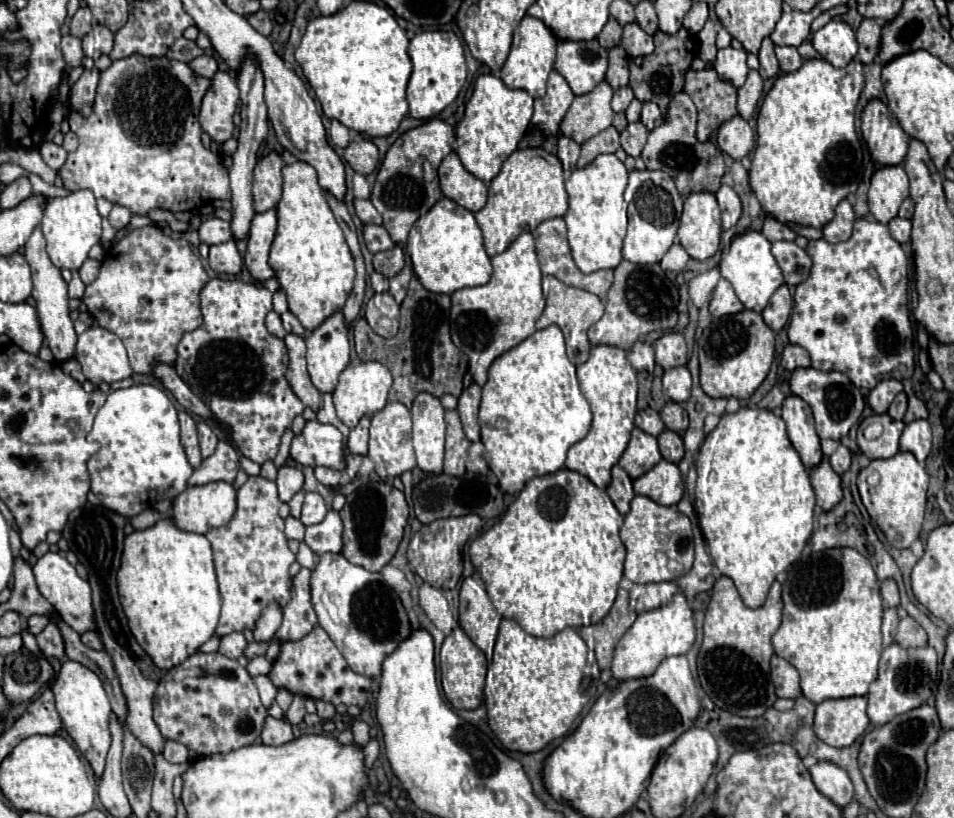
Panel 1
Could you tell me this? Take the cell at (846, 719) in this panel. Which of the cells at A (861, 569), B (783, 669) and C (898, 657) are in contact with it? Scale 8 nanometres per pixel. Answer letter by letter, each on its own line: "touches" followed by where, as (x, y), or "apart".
A: touches (841, 697)
B: apart
C: touches (866, 711)

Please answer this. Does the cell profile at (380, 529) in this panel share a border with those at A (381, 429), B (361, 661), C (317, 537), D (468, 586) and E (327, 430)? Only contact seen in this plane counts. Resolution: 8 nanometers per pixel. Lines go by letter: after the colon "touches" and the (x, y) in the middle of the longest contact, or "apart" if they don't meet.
A: touches (385, 480)
B: touches (359, 565)
C: touches (342, 531)
D: apart
E: apart

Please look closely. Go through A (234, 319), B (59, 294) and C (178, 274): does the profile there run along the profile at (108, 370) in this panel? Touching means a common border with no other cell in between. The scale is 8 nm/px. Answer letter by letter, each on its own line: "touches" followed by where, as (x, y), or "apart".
A: apart
B: touches (75, 345)
C: touches (121, 341)

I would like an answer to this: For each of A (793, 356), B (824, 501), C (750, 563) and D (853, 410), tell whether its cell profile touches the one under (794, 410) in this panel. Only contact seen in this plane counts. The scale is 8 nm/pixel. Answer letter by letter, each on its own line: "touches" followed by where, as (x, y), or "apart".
A: apart
B: touches (816, 463)
C: touches (793, 445)
D: touches (811, 411)

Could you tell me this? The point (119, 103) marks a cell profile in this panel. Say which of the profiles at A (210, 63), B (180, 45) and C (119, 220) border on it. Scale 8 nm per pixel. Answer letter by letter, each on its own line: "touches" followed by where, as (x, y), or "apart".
A: touches (196, 73)
B: touches (176, 60)
C: touches (124, 207)

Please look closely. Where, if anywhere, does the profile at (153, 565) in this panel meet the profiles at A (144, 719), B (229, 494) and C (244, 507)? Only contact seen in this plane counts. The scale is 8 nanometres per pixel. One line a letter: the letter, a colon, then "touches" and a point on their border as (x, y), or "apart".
A: touches (125, 614)
B: touches (185, 529)
C: touches (216, 580)

